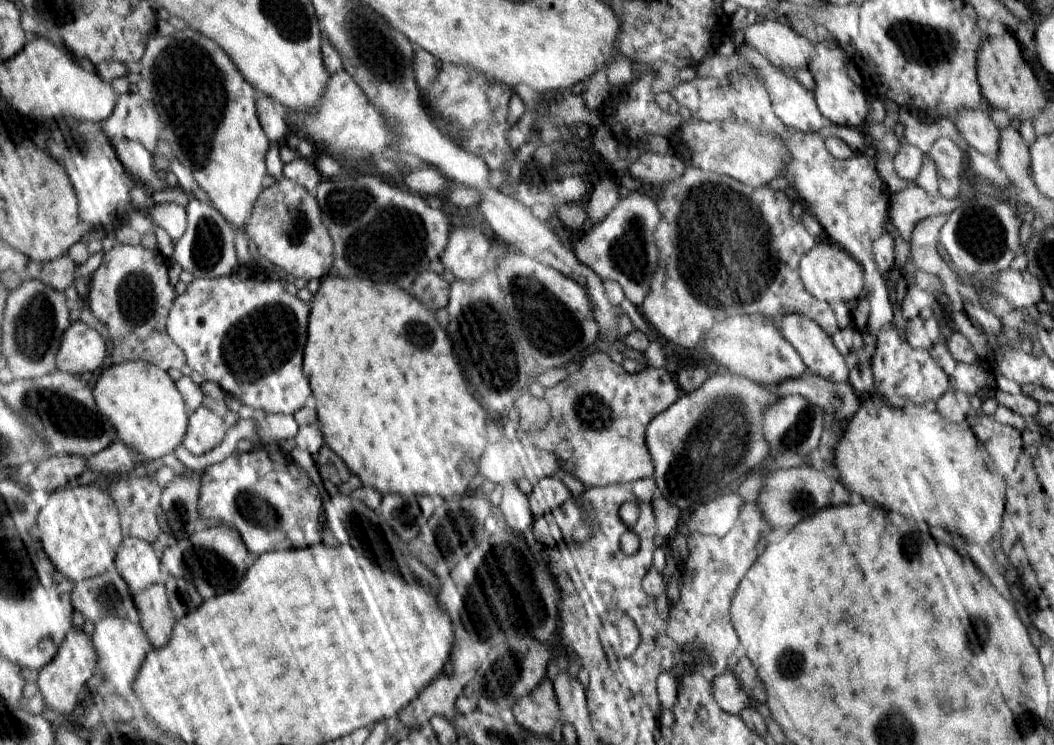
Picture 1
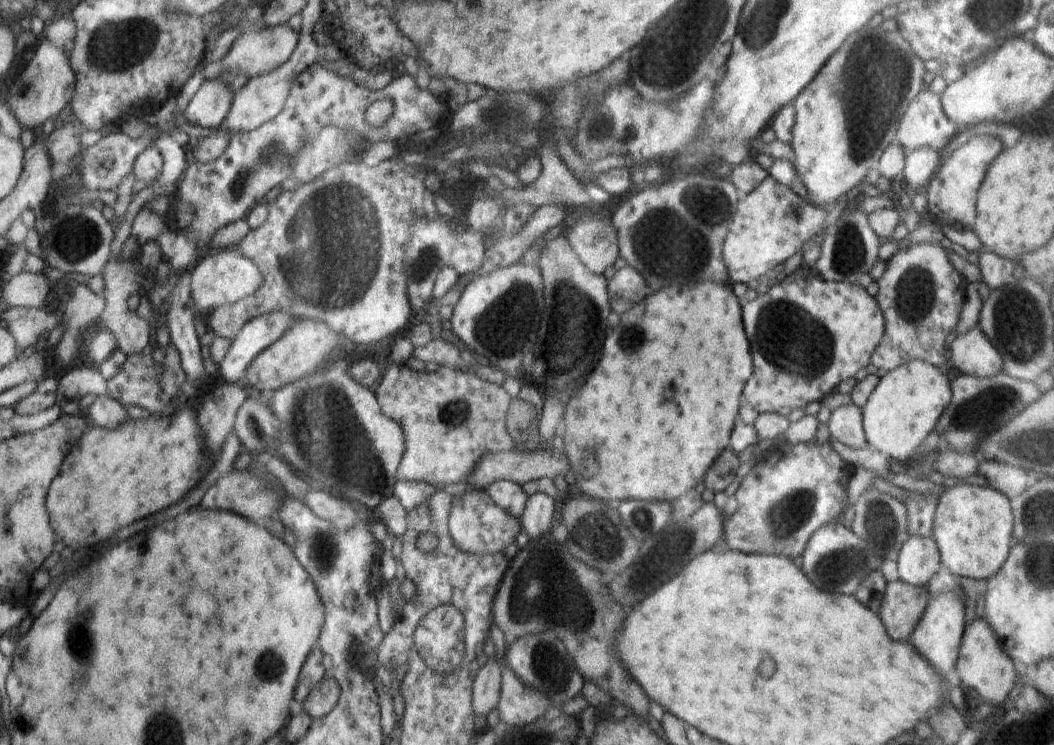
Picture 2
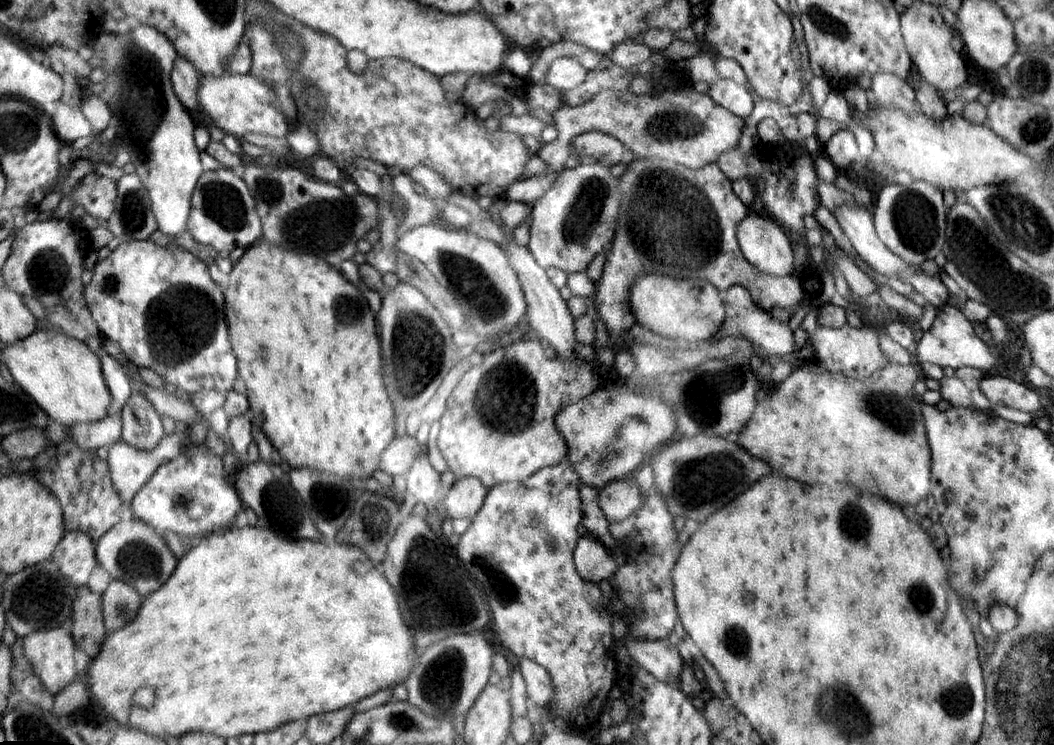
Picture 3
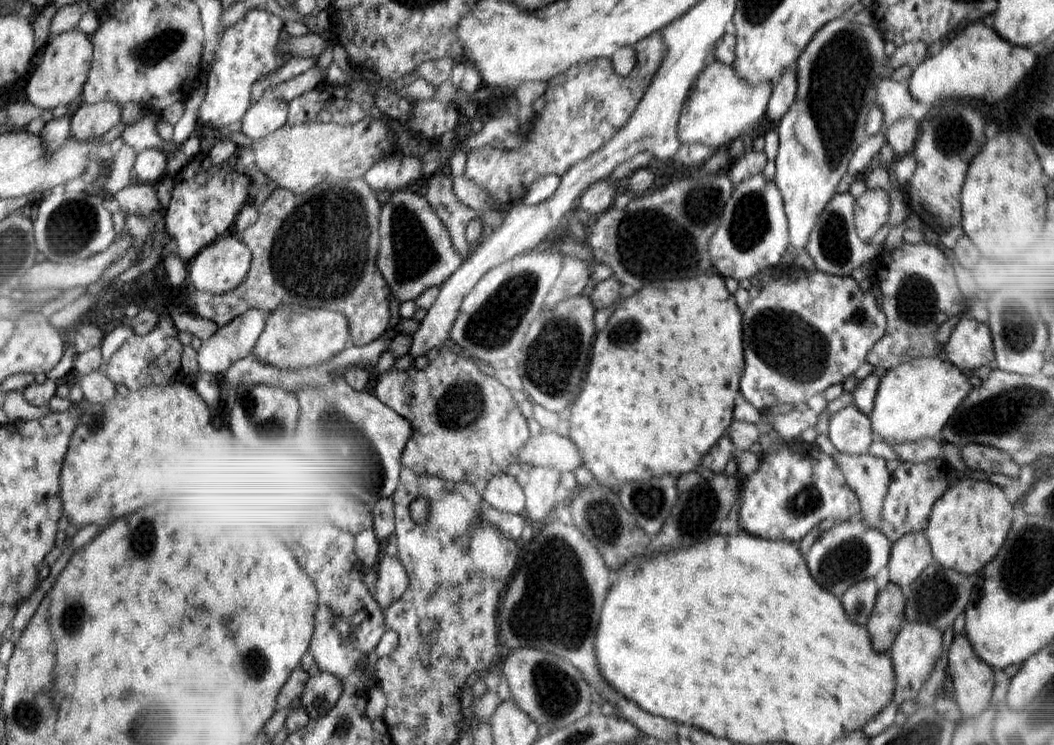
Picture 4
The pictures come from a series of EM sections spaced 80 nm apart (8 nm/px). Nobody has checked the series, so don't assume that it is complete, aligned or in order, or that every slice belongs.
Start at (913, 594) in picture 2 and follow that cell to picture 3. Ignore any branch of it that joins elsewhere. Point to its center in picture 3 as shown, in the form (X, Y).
(86, 630)

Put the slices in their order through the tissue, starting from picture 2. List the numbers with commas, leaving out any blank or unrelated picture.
2, 1, 4, 3

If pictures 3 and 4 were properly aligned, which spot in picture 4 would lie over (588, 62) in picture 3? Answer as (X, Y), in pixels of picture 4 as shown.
(405, 81)

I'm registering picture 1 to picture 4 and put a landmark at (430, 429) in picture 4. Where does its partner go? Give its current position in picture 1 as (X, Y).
(621, 434)

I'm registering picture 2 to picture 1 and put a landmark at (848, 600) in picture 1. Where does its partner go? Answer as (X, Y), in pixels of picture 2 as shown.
(205, 600)

